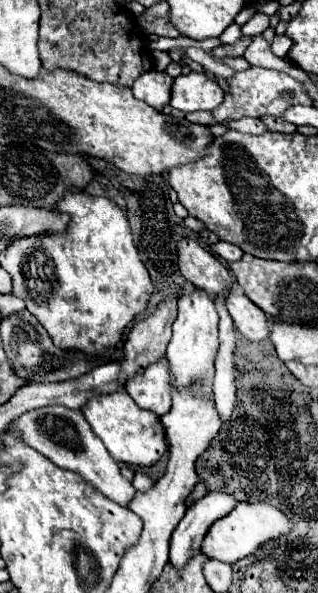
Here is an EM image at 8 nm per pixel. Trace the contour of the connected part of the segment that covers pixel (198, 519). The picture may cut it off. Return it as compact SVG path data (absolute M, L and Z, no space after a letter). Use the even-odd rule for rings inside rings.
M210 492L186 510L170 540L170 562L180 568L198 552L202 538L214 524L214 520L228 516L236 508L238 500L228 492Z

